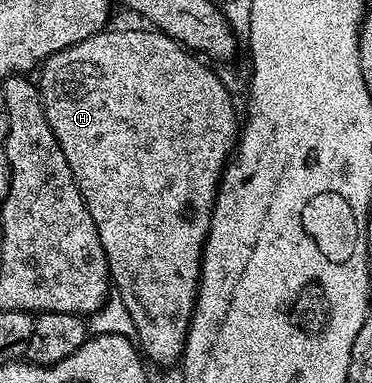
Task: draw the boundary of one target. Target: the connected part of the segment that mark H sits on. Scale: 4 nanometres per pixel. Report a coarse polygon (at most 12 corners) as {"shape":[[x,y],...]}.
{"shape":[[162,31],[43,62],[150,361],[180,360],[231,93]]}

